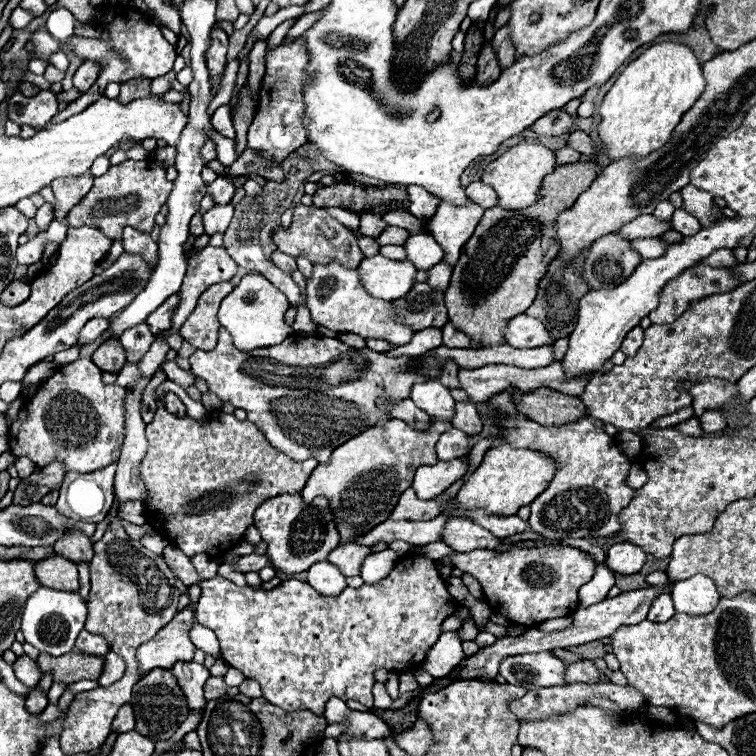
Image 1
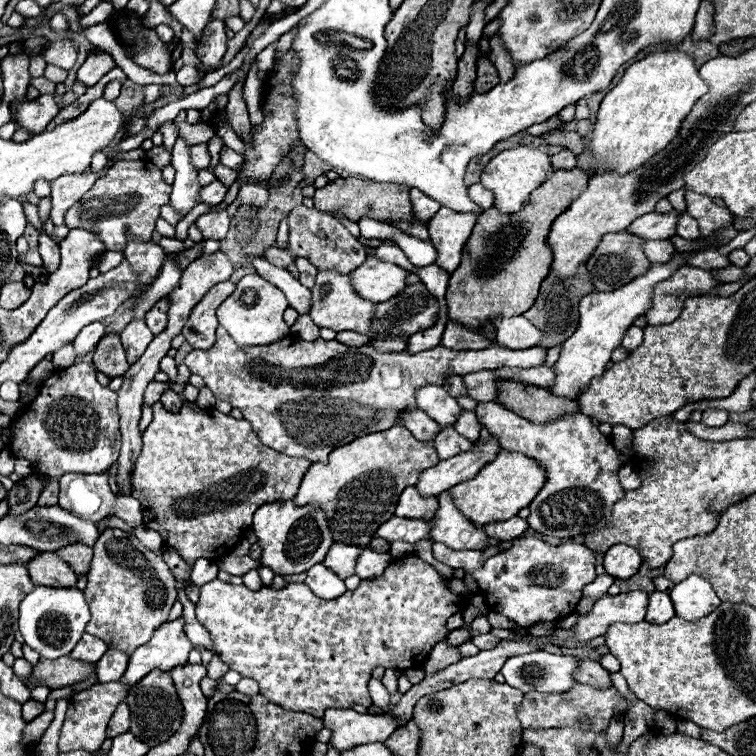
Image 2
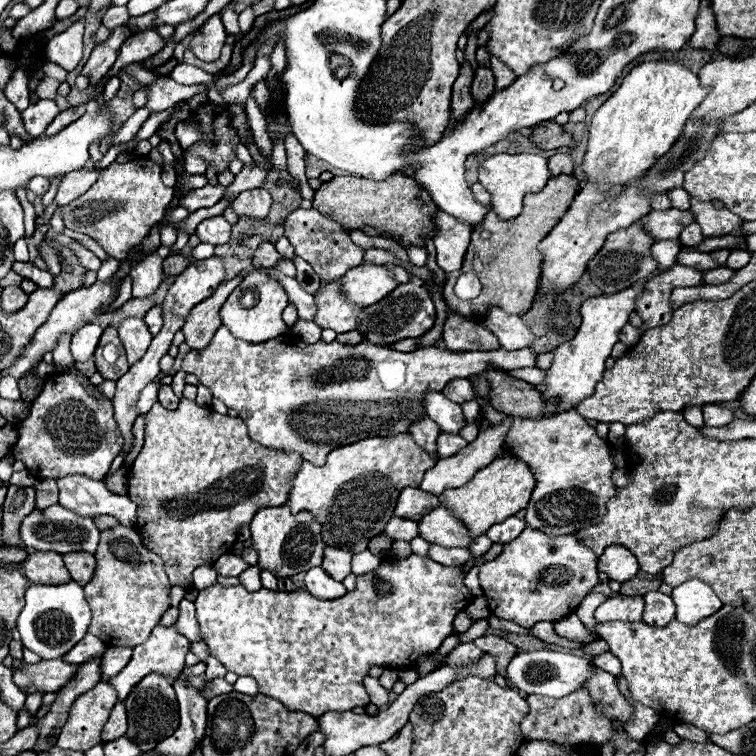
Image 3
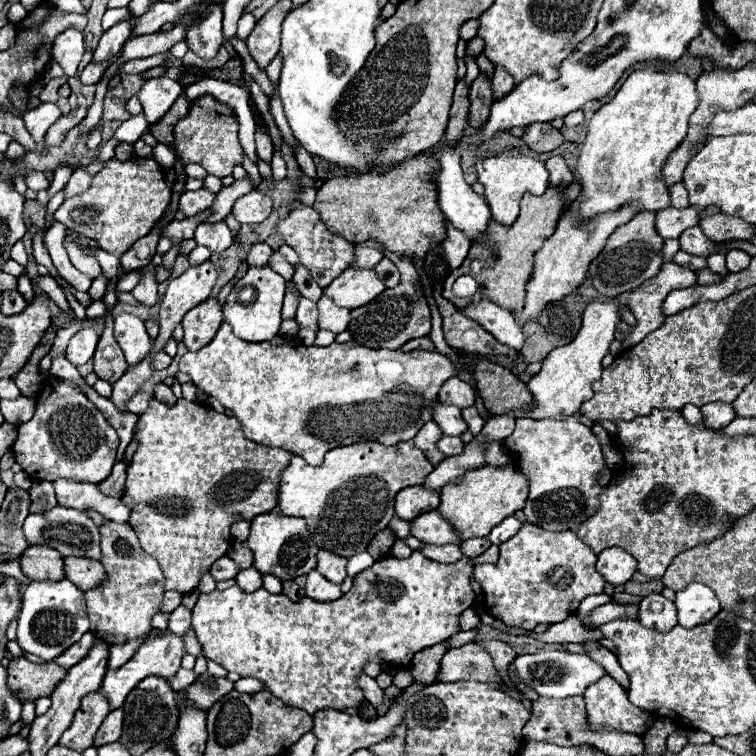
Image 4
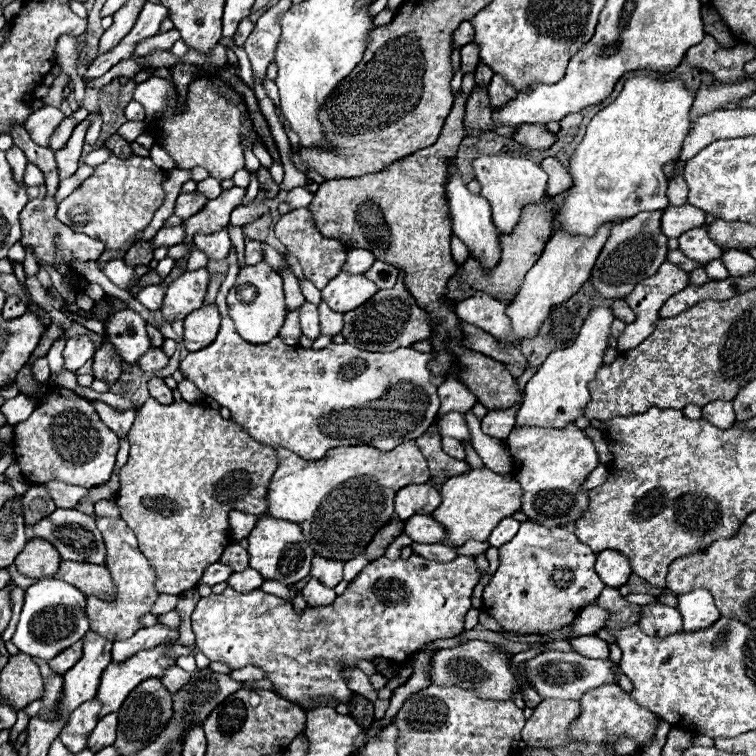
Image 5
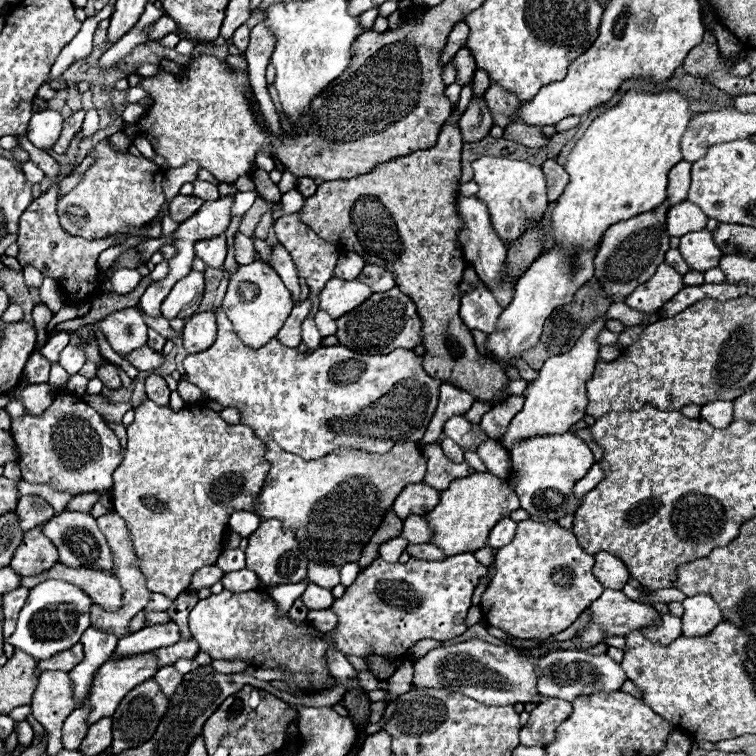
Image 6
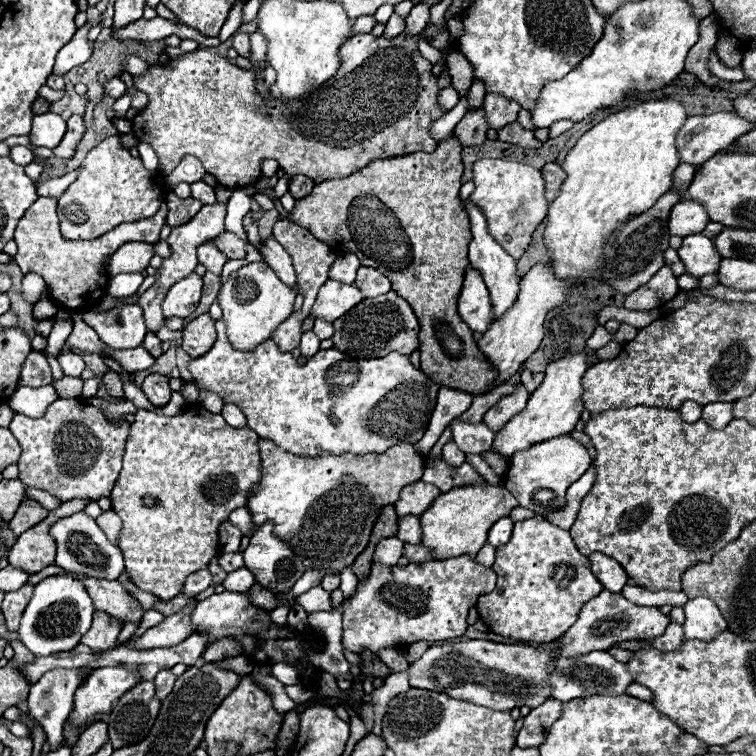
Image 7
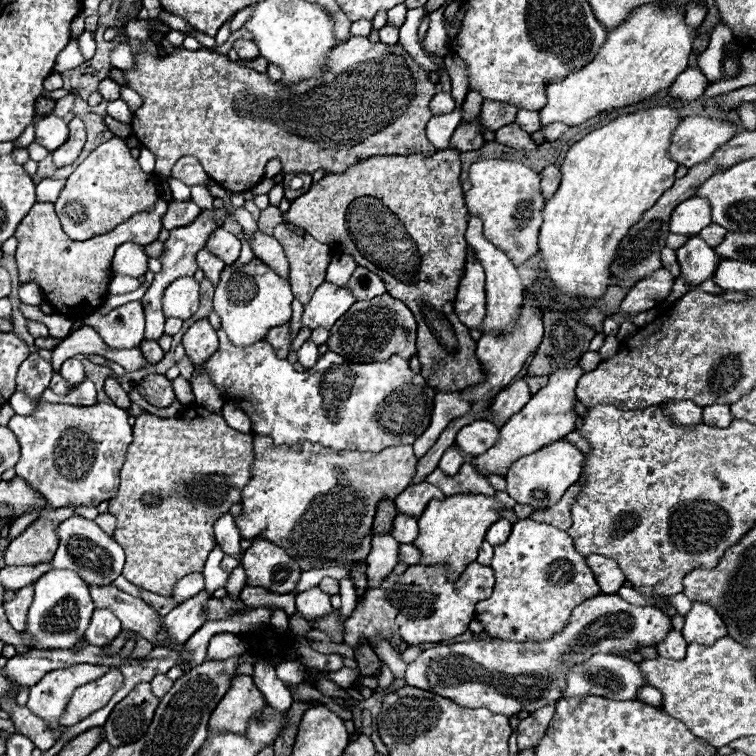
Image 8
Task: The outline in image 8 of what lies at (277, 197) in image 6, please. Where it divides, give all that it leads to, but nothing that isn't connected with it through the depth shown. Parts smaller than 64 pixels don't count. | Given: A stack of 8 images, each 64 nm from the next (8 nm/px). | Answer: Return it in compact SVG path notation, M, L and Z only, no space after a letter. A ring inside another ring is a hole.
M446 148L446 150L440 150L436 152L434 156L430 158L424 158L422 154L410 154L410 156L398 156L398 154L386 154L386 156L370 156L358 164L352 164L348 166L342 174L326 174L320 182L314 182L310 186L310 190L306 194L302 194L300 198L292 200L292 206L290 210L284 214L284 218L294 224L294 226L300 226L304 228L308 234L312 234L316 240L320 240L322 244L326 244L330 248L330 252L334 256L342 256L342 254L350 254L358 266L362 268L368 268L370 272L378 274L384 284L386 284L386 292L390 296L394 296L396 300L402 300L414 314L416 318L416 324L418 324L418 340L416 340L416 348L418 348L418 360L422 364L422 376L426 378L426 384L430 388L434 388L436 392L458 392L458 390L464 390L464 388L470 388L474 384L478 384L480 380L484 380L484 372L476 360L476 342L470 338L468 334L468 328L458 320L458 316L454 314L454 298L456 298L456 290L458 290L458 278L462 274L462 268L466 264L466 240L464 240L464 232L466 232L466 226L468 226L468 210L466 210L466 204L464 204L464 192L460 188L460 152L458 150L452 150L452 148ZM364 196L372 196L378 200L376 202L356 202L358 198L364 198ZM408 236L414 240L414 244L418 246L418 252L420 256L414 256L414 252L410 252L410 240Z

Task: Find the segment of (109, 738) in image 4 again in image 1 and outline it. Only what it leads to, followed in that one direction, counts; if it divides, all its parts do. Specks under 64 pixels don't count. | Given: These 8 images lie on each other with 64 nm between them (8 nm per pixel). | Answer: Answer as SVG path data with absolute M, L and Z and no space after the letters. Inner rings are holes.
M124 704L118 710L118 714L116 714L114 722L112 722L112 730L118 732L118 734L122 734L122 732L130 732L132 728L134 728L134 712L132 712L132 706L130 704Z

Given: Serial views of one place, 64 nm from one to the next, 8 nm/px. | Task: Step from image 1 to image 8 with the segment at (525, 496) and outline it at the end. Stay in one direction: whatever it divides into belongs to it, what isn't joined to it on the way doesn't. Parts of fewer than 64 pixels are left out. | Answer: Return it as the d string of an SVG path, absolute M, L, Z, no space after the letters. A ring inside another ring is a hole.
M496 492L496 496L488 498L482 494L464 494L464 496L450 496L446 500L430 500L422 516L418 518L418 538L412 542L420 550L422 566L448 566L448 580L456 580L460 570L466 568L470 562L476 560L478 548L484 542L486 530L498 520L500 508L514 508L516 500L512 500L506 492Z

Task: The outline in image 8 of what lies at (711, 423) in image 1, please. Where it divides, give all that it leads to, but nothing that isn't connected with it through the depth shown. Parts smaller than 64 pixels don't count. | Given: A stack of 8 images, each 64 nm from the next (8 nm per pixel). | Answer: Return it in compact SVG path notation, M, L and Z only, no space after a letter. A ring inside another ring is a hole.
M712 404L704 408L704 422L712 424L716 428L726 428L732 422L732 414L730 414L730 406L726 404Z

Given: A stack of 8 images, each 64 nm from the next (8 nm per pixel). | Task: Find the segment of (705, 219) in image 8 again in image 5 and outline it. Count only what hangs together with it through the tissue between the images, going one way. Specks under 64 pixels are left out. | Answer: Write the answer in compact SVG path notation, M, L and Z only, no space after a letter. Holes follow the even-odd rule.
M690 204L684 206L668 206L662 216L662 232L668 238L678 238L688 228L700 228L706 224L706 214Z

